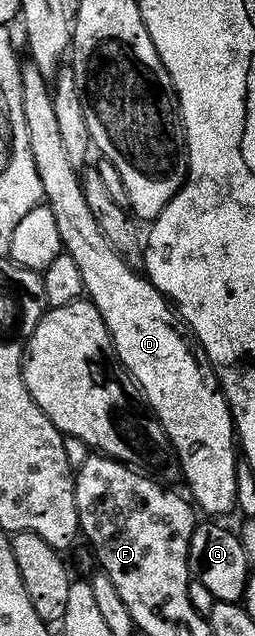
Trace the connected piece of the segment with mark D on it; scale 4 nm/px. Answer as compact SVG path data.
M27 60L20 65L21 100L25 112L25 128L29 132L29 148L33 152L33 164L37 168L37 176L41 180L45 204L57 219L57 230L61 232L63 250L77 264L81 271L81 280L86 297L101 312L101 320L105 320L105 328L109 332L111 342L115 346L115 354L123 361L123 366L135 380L135 385L143 389L143 397L147 399L152 414L165 428L169 440L179 457L179 468L182 481L187 481L186 493L190 501L207 516L223 516L236 509L237 472L237 435L235 422L231 418L231 409L227 397L219 389L219 378L211 363L207 361L202 350L198 349L186 325L163 293L153 285L150 278L144 276L136 267L130 266L117 251L105 240L97 220L93 220L93 212L89 212L89 204L85 204L85 192L80 171L69 164L69 155L65 152L65 143L61 140L61 128L57 125L57 115L53 113L53 100L49 80L41 76L37 64Z

